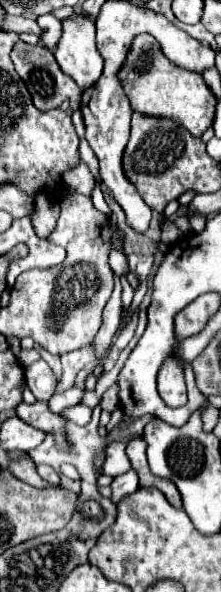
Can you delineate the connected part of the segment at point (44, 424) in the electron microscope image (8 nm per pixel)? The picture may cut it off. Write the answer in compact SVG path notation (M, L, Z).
M22 402L16 408L16 416L20 420L24 420L26 424L34 426L34 428L40 428L40 430L44 430L48 434L54 434L60 448L68 446L66 440L64 440L64 418L54 414L54 412L50 412L46 402L34 402L34 404Z

